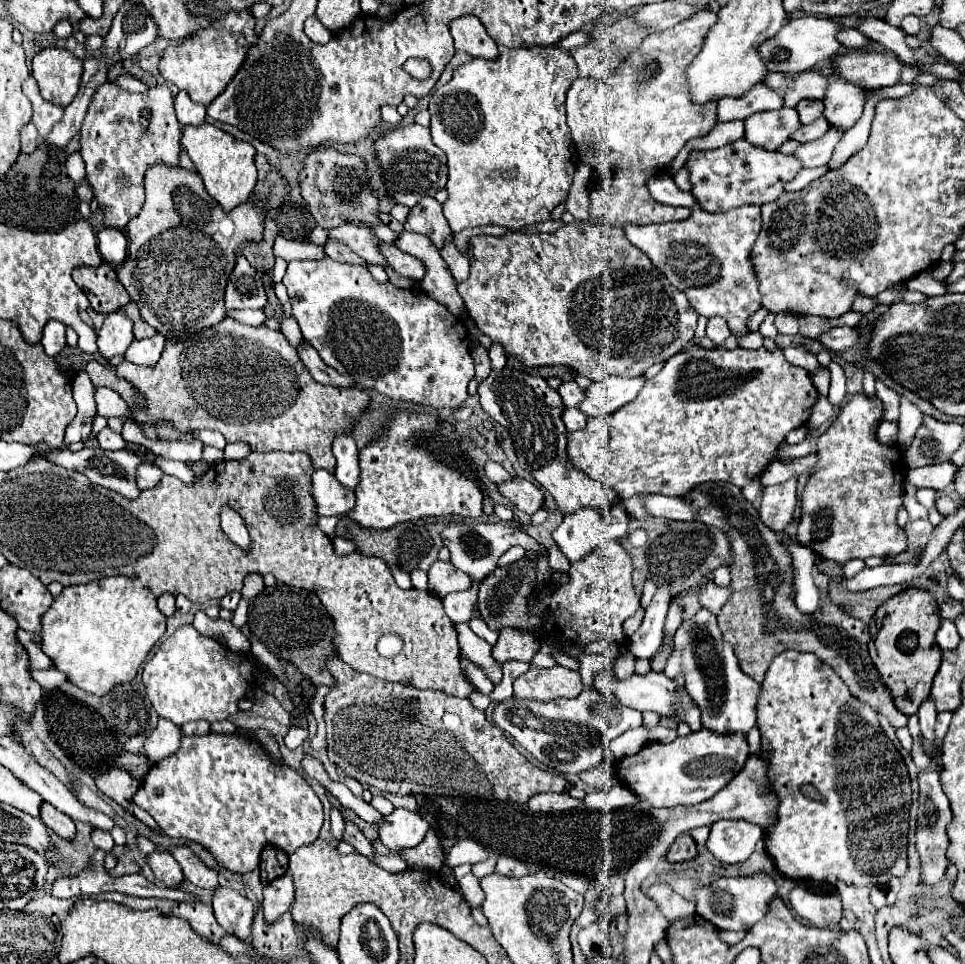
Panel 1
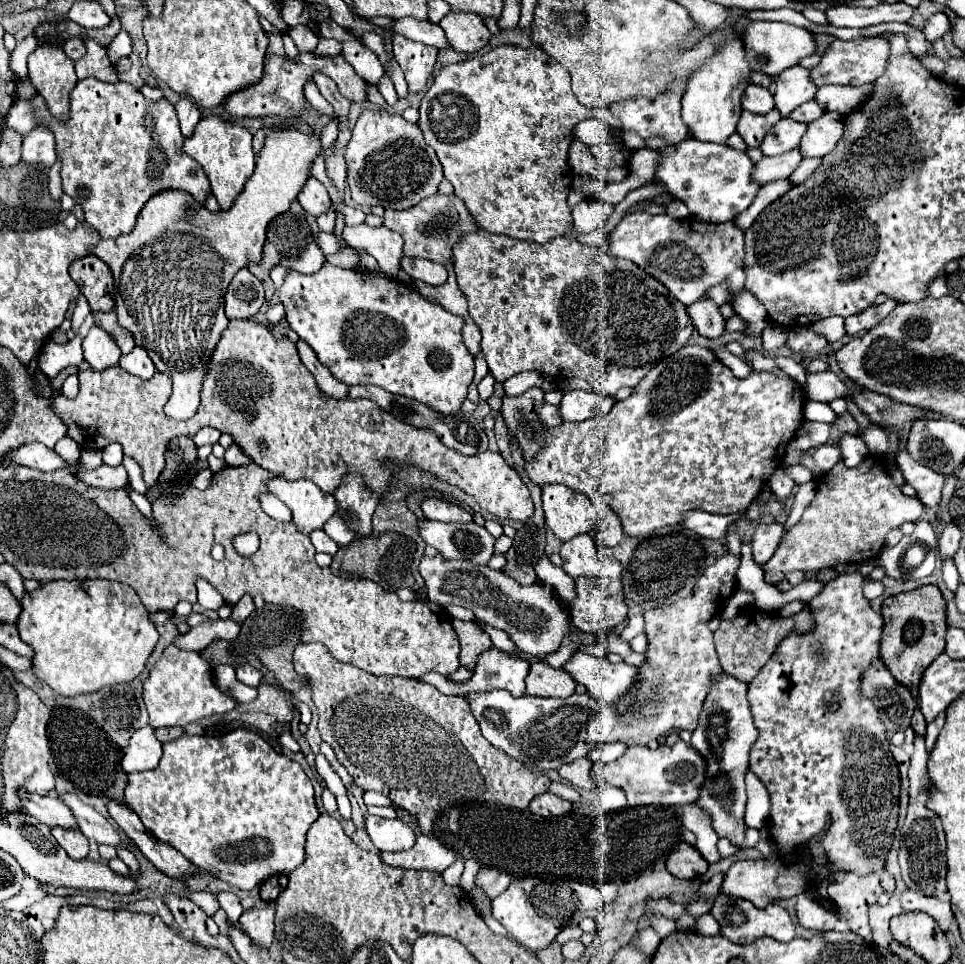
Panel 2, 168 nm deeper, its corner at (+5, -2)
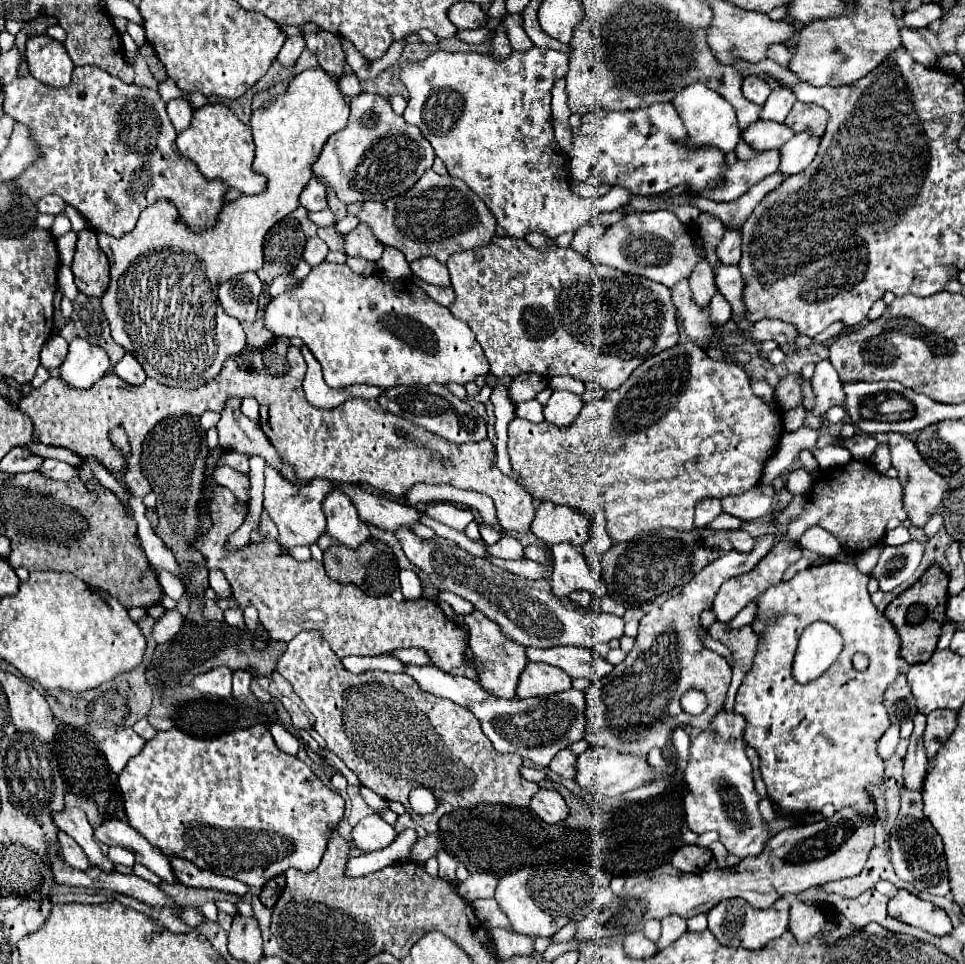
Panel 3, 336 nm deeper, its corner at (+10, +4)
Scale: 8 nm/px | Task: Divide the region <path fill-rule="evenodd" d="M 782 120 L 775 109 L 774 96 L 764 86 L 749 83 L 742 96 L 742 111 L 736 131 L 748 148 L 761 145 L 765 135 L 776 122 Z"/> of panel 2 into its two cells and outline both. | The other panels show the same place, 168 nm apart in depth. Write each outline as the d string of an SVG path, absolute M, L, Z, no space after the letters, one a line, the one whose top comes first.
M749 83L742 96L742 109L755 114L765 114L775 109L774 96L764 86Z
M742 109L736 131L743 137L748 148L757 148L772 126L779 120L782 120L782 116L776 109L765 114L755 114Z

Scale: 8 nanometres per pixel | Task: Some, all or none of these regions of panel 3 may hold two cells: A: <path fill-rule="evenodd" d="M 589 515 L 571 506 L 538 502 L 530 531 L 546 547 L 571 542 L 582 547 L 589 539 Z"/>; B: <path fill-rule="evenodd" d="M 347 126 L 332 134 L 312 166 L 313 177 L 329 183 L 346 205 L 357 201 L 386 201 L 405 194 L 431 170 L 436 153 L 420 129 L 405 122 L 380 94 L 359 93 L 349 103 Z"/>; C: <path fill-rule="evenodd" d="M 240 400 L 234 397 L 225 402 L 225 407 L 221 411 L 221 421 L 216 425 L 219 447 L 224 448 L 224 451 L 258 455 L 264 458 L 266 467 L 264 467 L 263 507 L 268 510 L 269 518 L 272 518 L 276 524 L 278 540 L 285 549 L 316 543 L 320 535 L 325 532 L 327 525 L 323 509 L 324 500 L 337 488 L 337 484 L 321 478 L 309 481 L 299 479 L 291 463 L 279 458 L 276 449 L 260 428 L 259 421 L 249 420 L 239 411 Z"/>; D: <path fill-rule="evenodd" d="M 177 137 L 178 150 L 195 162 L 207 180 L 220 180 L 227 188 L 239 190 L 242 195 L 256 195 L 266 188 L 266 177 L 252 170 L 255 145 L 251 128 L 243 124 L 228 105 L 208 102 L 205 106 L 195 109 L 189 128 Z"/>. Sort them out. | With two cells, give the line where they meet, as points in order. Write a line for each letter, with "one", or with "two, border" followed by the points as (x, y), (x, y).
A: one
B: one
C: two, border (266, 463), (270, 464), (286, 480), (294, 484), (305, 484), (307, 481)
D: one

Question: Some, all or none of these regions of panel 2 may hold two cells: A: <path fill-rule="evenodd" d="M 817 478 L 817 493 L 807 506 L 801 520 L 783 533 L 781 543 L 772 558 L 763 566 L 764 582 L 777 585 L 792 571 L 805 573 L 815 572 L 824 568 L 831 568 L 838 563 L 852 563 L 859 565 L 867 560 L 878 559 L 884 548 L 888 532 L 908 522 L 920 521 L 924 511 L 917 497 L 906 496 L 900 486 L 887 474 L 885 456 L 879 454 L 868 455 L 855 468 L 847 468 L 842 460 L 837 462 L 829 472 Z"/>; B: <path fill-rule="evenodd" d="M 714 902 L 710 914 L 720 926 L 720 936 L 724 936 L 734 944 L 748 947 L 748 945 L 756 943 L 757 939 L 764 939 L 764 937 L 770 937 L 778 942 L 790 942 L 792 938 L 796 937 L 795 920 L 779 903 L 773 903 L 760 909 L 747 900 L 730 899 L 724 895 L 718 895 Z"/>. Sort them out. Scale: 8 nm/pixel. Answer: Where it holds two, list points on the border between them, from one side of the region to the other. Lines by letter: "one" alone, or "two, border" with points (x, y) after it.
A: one
B: one

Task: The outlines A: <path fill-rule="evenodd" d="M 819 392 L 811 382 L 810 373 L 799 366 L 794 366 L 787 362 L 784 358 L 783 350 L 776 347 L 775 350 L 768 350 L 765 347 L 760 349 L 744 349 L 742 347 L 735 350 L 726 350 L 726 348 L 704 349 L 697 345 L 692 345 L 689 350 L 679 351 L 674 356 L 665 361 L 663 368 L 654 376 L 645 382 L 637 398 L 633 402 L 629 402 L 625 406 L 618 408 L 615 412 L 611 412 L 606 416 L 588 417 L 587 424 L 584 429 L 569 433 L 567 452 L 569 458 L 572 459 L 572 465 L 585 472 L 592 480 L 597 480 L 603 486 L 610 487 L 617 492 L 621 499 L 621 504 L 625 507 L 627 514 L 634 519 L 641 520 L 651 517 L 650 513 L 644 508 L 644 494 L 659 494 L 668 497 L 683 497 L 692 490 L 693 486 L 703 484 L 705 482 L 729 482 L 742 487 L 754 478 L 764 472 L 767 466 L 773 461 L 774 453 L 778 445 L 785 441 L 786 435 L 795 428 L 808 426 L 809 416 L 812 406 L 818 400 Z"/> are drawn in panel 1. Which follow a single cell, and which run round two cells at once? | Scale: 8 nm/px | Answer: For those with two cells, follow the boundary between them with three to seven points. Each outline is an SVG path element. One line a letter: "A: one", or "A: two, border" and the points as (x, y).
A: one

